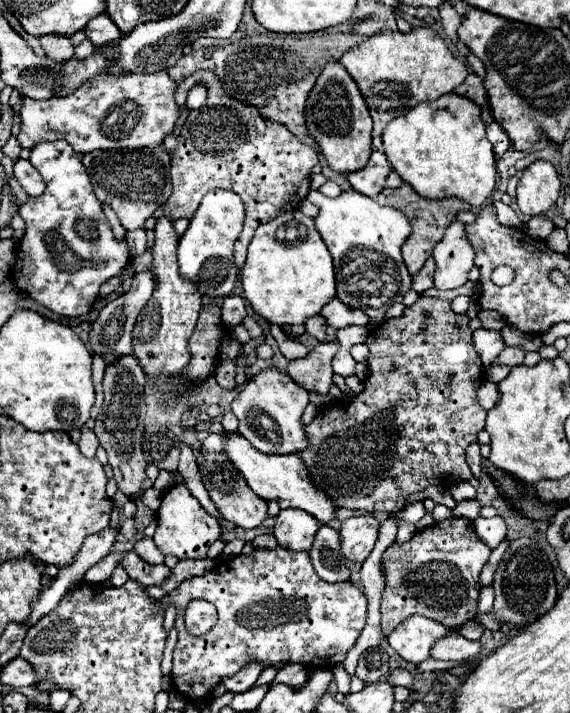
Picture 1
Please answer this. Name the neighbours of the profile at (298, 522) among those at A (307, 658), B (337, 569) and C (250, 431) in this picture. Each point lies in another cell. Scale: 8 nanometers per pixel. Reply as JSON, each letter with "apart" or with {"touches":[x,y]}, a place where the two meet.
{"A":{"touches":[293,549]},"B":{"touches":[312,537]},"C":"apart"}

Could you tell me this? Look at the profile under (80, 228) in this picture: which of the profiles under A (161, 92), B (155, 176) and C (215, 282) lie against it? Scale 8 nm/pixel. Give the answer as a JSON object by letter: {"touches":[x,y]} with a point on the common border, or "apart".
{"A":{"touches":[59,139]},"B":{"touches":[89,179]},"C":"apart"}

